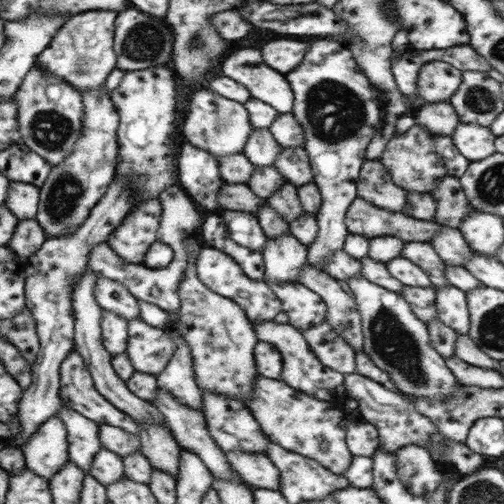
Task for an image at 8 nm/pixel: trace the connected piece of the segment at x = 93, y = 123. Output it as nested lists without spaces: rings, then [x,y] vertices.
[[[102,86],[94,91],[81,93],[83,104],[83,123],[81,126],[82,137],[74,144],[72,154],[60,164],[54,166],[49,174],[49,179],[41,187],[40,204],[35,220],[42,226],[48,238],[64,236],[70,229],[76,232],[78,228],[89,218],[92,210],[105,198],[106,192],[116,180],[117,164],[120,159],[120,111],[113,104],[109,90]]]

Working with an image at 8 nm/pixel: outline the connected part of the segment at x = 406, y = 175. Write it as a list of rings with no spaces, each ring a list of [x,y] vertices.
[[[420,124],[414,125],[404,134],[390,137],[386,150],[380,155],[379,162],[388,170],[392,181],[406,192],[431,195],[444,176],[448,176],[442,156],[434,151],[432,136]]]

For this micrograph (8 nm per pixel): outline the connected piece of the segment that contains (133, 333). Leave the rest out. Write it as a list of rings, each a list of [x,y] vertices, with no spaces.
[[[140,317],[128,321],[126,353],[136,371],[160,375],[172,360],[176,338],[166,330],[154,328]]]

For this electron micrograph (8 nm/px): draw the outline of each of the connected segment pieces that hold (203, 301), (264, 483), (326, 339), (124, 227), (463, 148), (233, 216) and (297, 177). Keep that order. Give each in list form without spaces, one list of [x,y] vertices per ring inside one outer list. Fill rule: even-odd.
[[[190,237],[187,244],[189,259],[178,290],[181,300],[181,307],[178,310],[180,321],[175,328],[181,332],[180,340],[189,344],[193,371],[201,390],[231,396],[245,404],[251,399],[256,388],[256,380],[260,376],[255,359],[255,348],[260,340],[245,309],[237,301],[223,297],[208,288],[197,276],[196,261],[202,249],[197,241],[196,238]]]
[[[244,448],[224,453],[230,468],[243,478],[245,484],[280,491],[280,471],[264,453],[248,452]]]
[[[328,323],[301,331],[320,362],[343,375],[355,372],[355,350]]]
[[[159,198],[140,202],[107,236],[107,243],[127,263],[144,264],[149,248],[162,238],[158,232],[163,214]]]
[[[460,122],[454,129],[452,141],[460,154],[470,162],[484,160],[496,153],[495,137],[489,127]]]
[[[224,209],[218,215],[225,218],[230,236],[238,244],[262,252],[268,240],[258,219],[252,213]]]
[[[303,147],[283,148],[274,167],[287,183],[296,188],[304,184],[314,183],[314,172],[310,165],[310,158]]]

